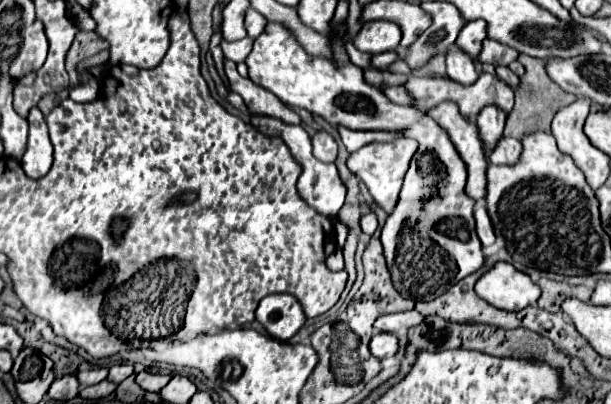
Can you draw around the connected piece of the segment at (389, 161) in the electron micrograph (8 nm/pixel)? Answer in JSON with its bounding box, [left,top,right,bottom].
[348,137,418,213]

